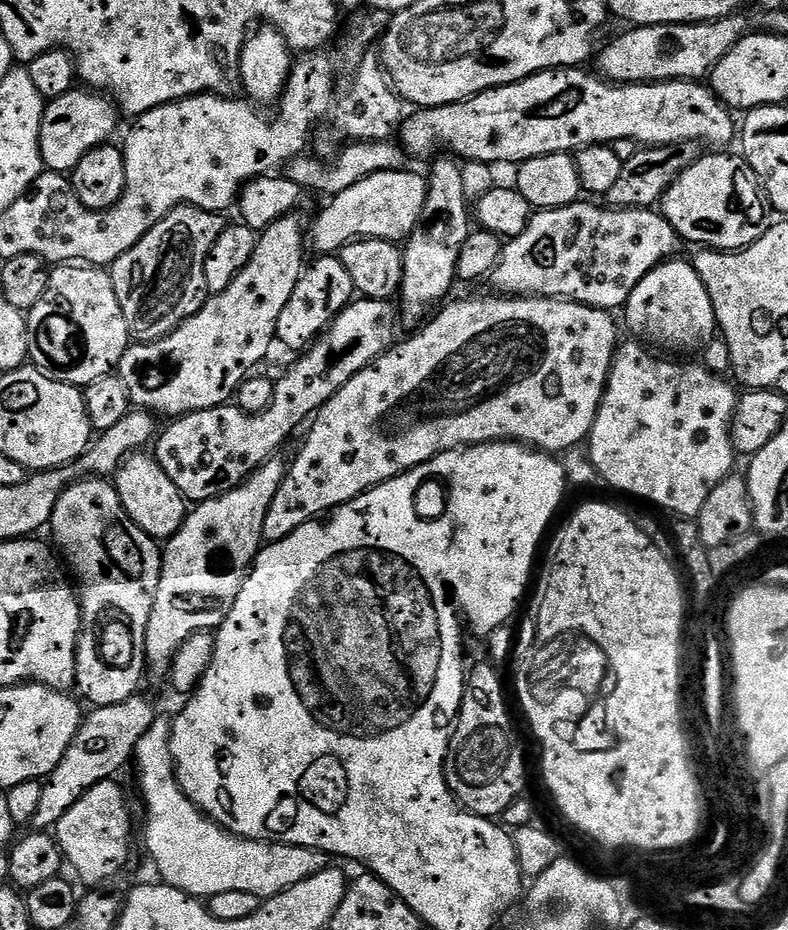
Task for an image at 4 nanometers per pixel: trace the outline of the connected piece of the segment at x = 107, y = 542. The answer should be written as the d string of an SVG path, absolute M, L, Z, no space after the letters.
M80 478L69 484L68 489L58 498L58 506L54 506L52 511L51 532L56 539L55 547L62 556L64 551L63 559L66 564L68 559L67 567L76 571L75 579L78 581L82 623L80 641L76 644L76 688L92 706L117 706L141 691L138 682L140 676L136 673L135 666L128 664L124 656L116 660L116 652L130 651L132 644L128 639L131 636L139 637L148 625L150 610L158 594L162 563L161 545L145 534L126 514L116 493L116 485L108 478Z

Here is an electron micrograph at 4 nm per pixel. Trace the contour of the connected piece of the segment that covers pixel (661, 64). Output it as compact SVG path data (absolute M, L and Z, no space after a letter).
M744 15L723 16L721 20L714 20L711 24L646 24L629 27L629 32L622 33L617 40L610 41L605 48L603 45L595 53L595 71L613 84L661 84L667 80L703 81L712 68L718 66L718 62L722 62L722 58L726 58L726 54L730 54L730 50L734 50L734 46L738 46L738 42L742 42L742 38L753 31L751 18Z

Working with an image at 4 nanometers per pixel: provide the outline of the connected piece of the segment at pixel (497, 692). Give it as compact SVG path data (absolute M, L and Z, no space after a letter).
M488 662L473 672L471 669L444 759L444 777L461 806L475 816L489 818L503 817L506 806L525 795L524 779L528 776L524 769L524 748L512 725L504 688L495 671L499 672Z

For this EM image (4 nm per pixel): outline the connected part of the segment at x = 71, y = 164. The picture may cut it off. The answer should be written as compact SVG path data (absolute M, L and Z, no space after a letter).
M73 90L62 94L62 98L47 101L40 127L40 153L44 159L44 167L49 172L71 173L72 169L78 166L78 162L82 162L82 158L87 152L99 148L102 144L109 143L113 139L112 135L116 132L117 105L107 95L95 90L80 91L84 92Z

